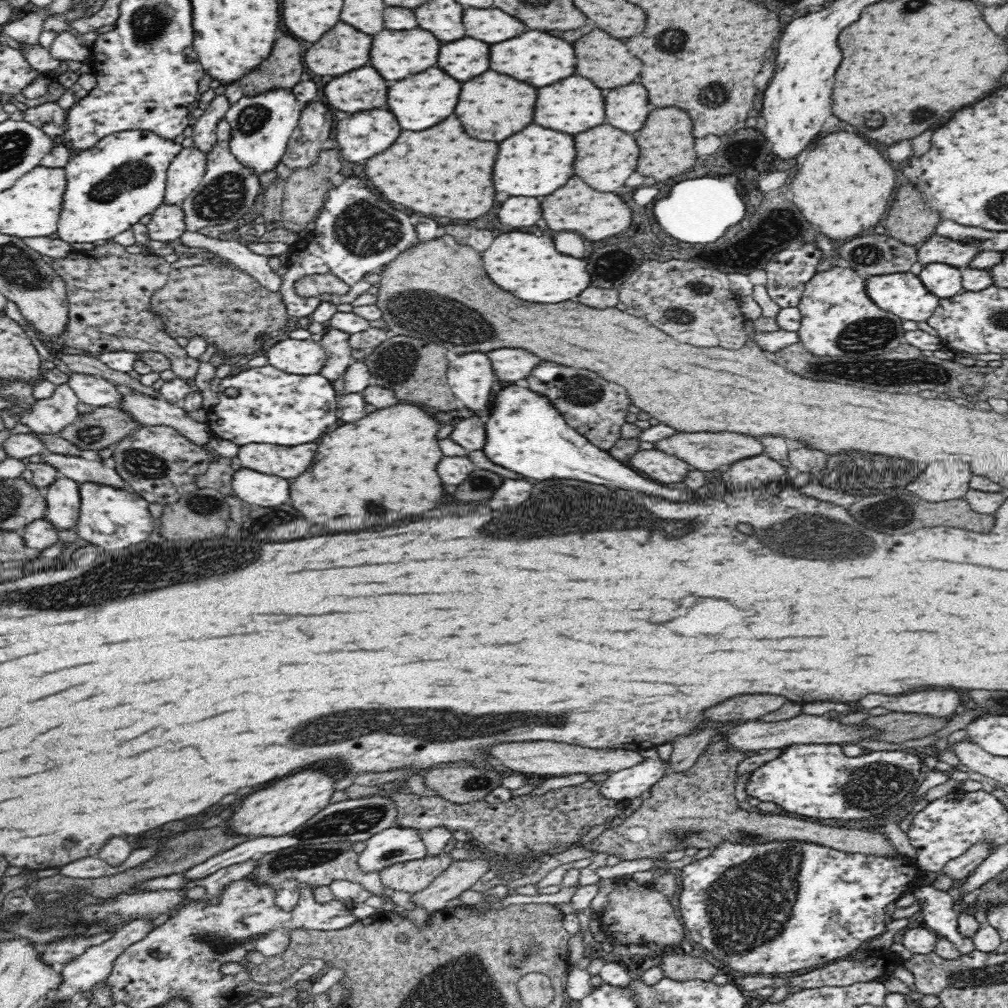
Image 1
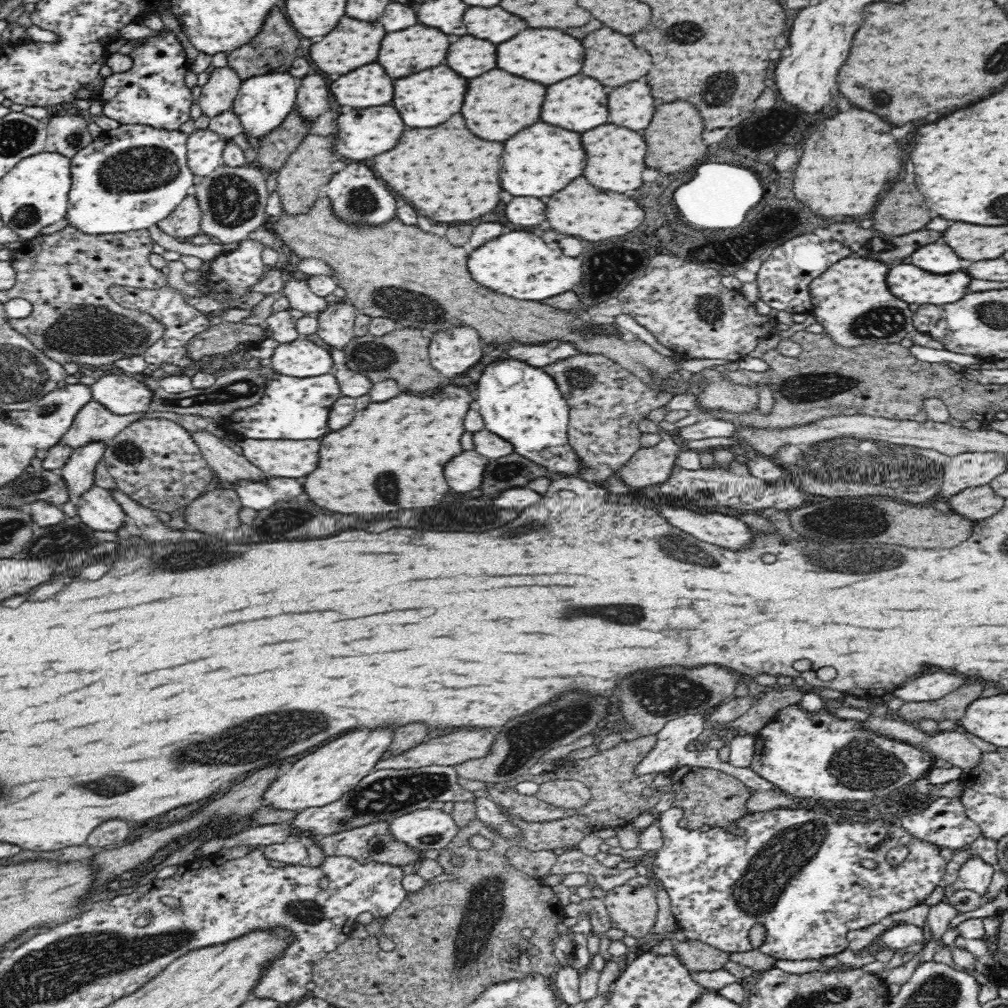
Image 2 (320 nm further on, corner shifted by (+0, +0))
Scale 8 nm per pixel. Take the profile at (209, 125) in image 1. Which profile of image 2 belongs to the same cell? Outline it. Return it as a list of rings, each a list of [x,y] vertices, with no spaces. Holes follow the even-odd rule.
[[[229,66],[216,67],[208,74],[207,82],[201,86],[199,105],[206,116],[233,108],[233,102],[242,79]]]

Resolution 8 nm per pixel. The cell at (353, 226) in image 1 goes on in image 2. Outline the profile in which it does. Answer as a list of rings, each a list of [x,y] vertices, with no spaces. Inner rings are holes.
[[[348,164],[344,170],[335,173],[326,184],[325,189],[328,198],[332,200],[334,212],[340,216],[340,220],[346,222],[364,222],[364,224],[384,224],[396,216],[396,198],[386,186],[374,176],[374,172],[364,164]]]

